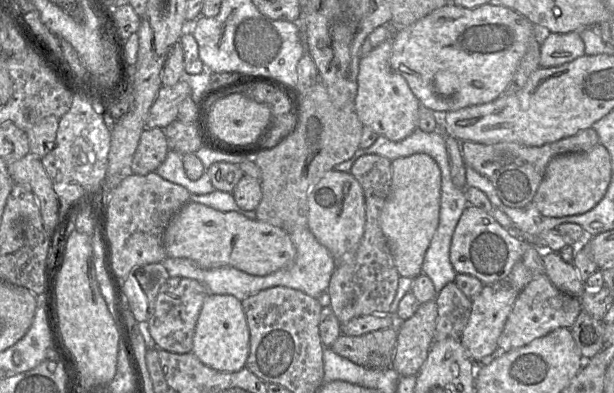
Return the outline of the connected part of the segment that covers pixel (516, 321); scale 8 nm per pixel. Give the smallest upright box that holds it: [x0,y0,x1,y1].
[498,274,581,353]

